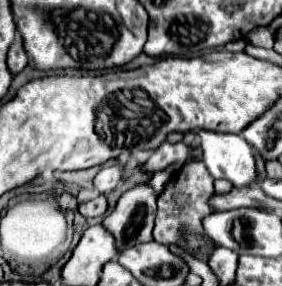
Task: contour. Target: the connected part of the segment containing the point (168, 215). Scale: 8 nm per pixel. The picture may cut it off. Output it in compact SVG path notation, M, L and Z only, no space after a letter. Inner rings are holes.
M187 161L185 167L181 167L173 177L171 181L165 185L163 193L157 197L157 219L155 219L155 229L153 229L153 237L155 241L163 243L163 245L169 245L169 243L175 243L179 247L181 245L181 237L179 237L179 229L185 225L189 227L193 233L199 233L203 235L203 229L201 229L201 217L205 213L211 213L213 209L209 209L209 203L207 199L213 195L213 177L211 173L205 169L205 165L201 161Z

